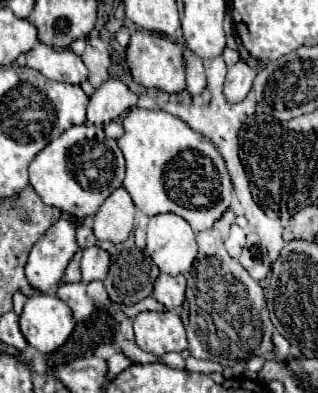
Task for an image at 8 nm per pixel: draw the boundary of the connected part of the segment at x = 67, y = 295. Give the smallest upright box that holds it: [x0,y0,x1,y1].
[57,282,95,322]

